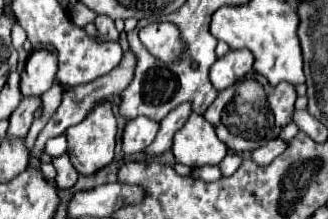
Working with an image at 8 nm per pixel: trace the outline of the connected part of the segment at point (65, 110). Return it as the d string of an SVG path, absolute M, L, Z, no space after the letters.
M127 50L127 52L123 52L123 60L119 62L119 66L117 66L117 68L113 68L107 76L101 76L101 78L97 78L97 80L93 80L93 82L87 82L87 84L79 84L79 86L75 86L75 88L65 88L67 92L63 92L63 100L61 100L59 108L55 110L55 114L49 118L49 122L45 124L45 128L41 130L41 134L37 136L31 156L41 158L43 148L45 148L45 142L47 142L49 138L63 134L69 126L79 124L79 122L87 116L87 112L91 112L93 108L97 108L99 104L103 104L103 102L105 102L105 100L109 100L111 96L121 94L121 92L123 92L123 88L127 88L127 84L131 84L131 76L133 76L133 72L135 72L135 64L137 64L135 54L133 54L131 50Z

